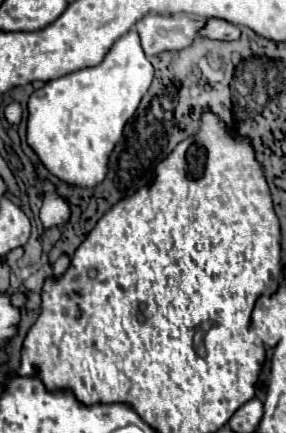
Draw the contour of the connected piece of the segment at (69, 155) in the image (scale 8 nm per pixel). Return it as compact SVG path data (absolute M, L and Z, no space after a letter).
M130 30L112 44L112 48L108 50L108 54L98 66L82 68L72 74L60 76L56 80L48 80L44 88L36 90L28 100L28 138L26 140L30 148L38 154L46 170L70 186L92 188L100 184L102 178L106 178L108 158L116 142L122 138L122 130L126 122L134 116L142 96L146 94L152 82L152 76L154 76L154 68L144 56L138 32Z

